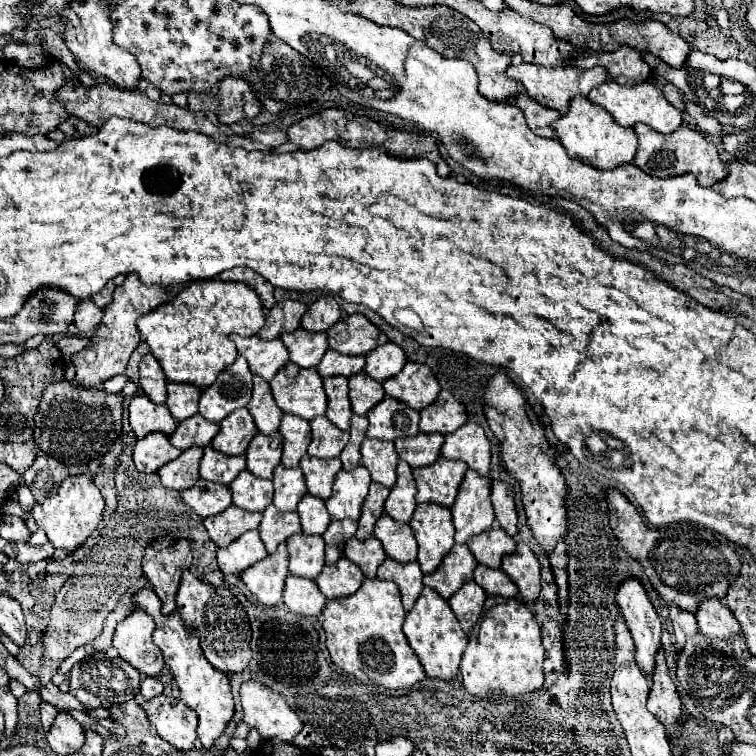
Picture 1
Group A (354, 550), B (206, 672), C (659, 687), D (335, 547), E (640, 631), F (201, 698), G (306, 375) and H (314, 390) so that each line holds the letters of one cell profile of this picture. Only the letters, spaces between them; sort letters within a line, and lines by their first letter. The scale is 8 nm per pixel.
A
B F
C
D
E
G H

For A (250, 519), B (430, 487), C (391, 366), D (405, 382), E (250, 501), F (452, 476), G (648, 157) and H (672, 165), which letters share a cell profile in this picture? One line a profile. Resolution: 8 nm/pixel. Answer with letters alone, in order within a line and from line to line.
A
B F
C
D
E
G H

